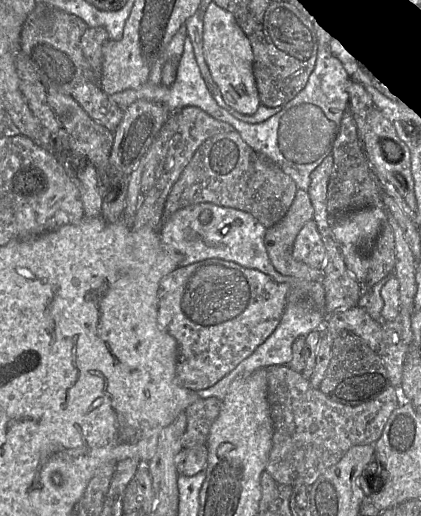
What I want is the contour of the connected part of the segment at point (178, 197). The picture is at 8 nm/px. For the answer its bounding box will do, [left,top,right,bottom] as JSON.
[163,130,298,229]

